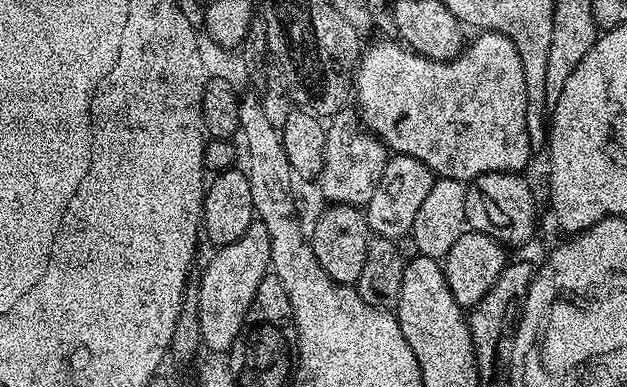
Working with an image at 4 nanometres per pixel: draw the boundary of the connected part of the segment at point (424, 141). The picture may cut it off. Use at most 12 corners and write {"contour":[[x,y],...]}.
{"contour":[[518,49],[365,50],[358,114],[433,176],[523,172]]}

